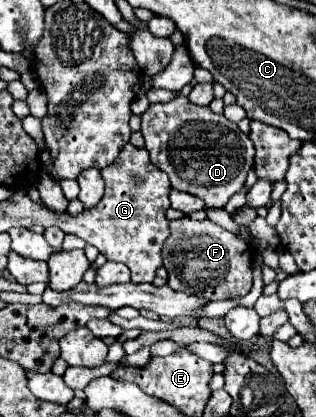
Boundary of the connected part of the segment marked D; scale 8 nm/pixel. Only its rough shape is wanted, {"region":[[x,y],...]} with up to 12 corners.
{"region":[[187,96],[151,104],[141,134],[171,186],[223,208],[255,146]]}

